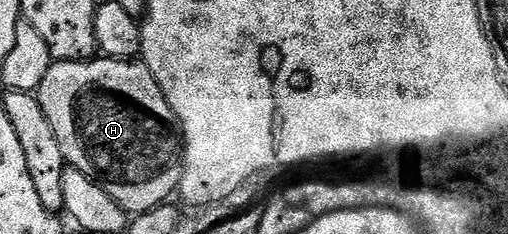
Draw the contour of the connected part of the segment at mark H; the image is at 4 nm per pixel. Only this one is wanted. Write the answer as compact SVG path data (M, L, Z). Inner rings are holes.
M106 57L81 63L55 61L49 73L45 73L45 81L41 81L37 94L68 164L94 179L123 211L141 216L164 206L170 200L167 198L178 192L185 162L183 132L169 101L165 101L165 93L161 93L153 73L149 73L142 61Z

